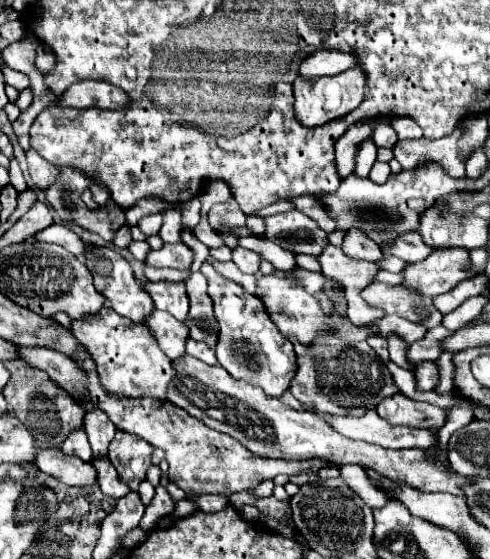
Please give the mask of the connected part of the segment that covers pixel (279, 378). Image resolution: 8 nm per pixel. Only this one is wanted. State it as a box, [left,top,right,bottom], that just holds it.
[200,262,298,398]

